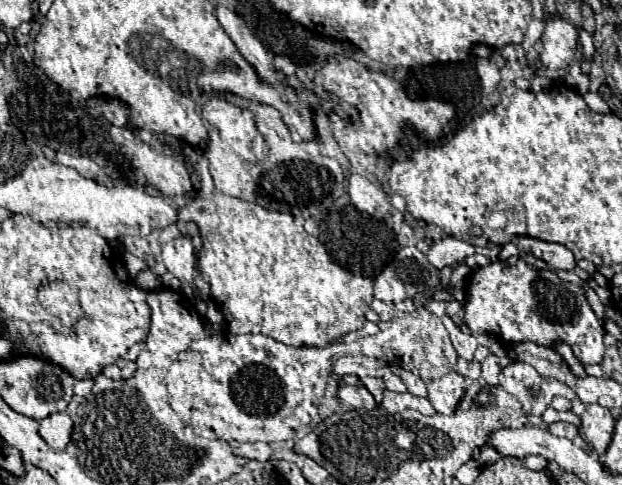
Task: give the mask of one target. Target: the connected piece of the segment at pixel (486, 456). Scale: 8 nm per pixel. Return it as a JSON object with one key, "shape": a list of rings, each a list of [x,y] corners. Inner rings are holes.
{"shape":[[[488,444],[488,446],[484,446],[484,448],[480,450],[478,462],[480,462],[480,464],[494,464],[494,462],[498,462],[500,458],[504,458],[504,456],[498,456],[498,452],[494,452],[494,448],[490,448],[490,444]]]}

